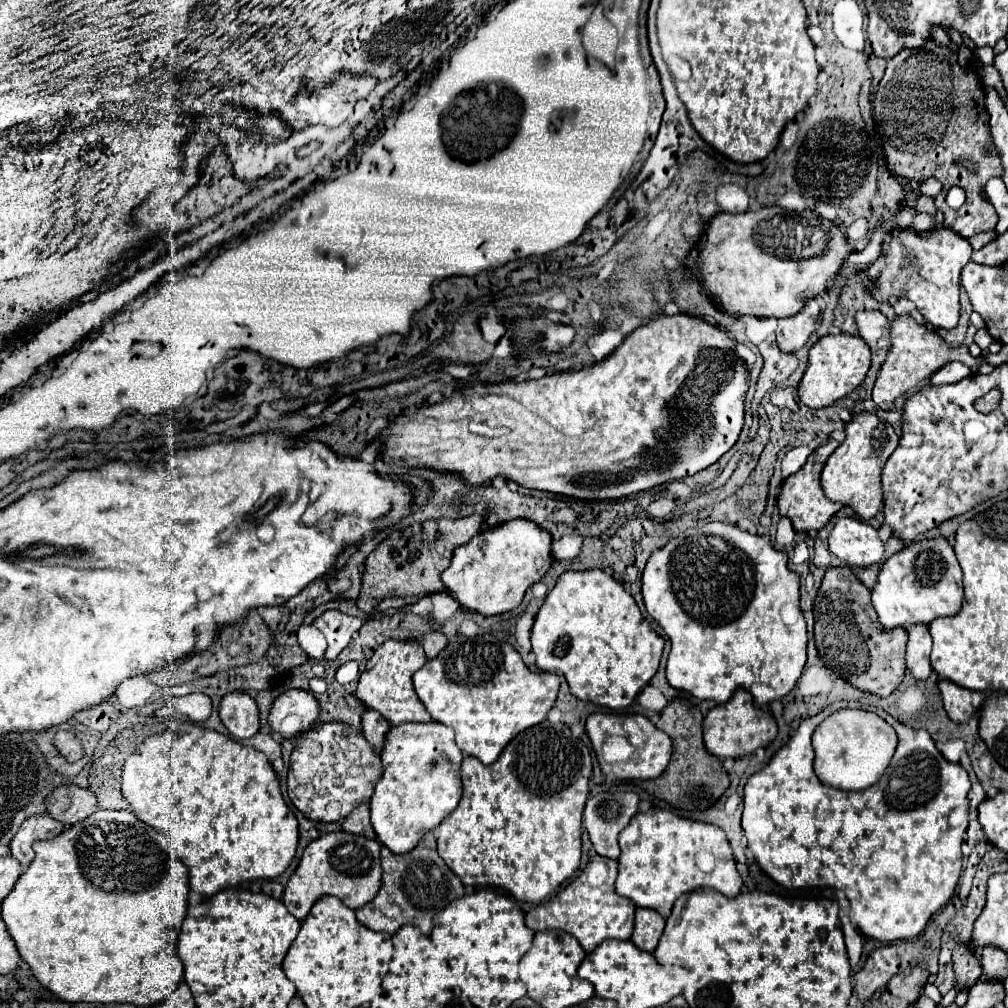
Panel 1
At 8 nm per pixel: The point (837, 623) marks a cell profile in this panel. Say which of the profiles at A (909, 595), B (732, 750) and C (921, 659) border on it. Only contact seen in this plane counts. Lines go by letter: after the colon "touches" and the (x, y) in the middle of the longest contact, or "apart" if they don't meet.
A: touches (877, 615)
B: apart
C: touches (906, 650)

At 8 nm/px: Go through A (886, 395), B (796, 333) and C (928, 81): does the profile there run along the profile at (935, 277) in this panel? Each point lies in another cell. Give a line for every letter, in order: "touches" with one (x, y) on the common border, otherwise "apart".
A: touches (931, 327)
B: apart
C: touches (955, 231)

